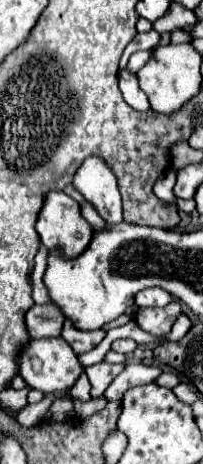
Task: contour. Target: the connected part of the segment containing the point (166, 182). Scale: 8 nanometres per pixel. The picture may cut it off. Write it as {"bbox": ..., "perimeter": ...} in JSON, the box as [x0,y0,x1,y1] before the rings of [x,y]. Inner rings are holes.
{"bbox":[153,166,175,202],"perimeter":[[[169,166],[169,172],[165,176],[161,176],[161,180],[157,180],[157,184],[153,184],[153,192],[157,194],[159,200],[163,202],[175,202],[173,198],[173,186],[175,186],[175,168]]]}

